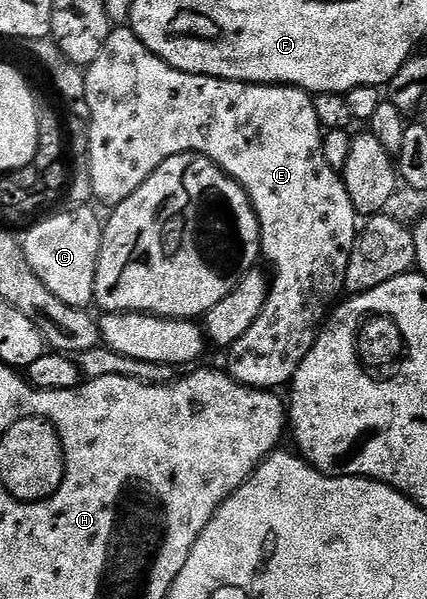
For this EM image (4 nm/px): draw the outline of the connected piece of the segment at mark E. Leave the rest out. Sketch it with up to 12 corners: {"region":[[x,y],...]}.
{"region":[[130,27],[86,66],[92,198],[199,153],[275,268],[225,369],[294,379],[357,214],[314,96],[182,73]]}

